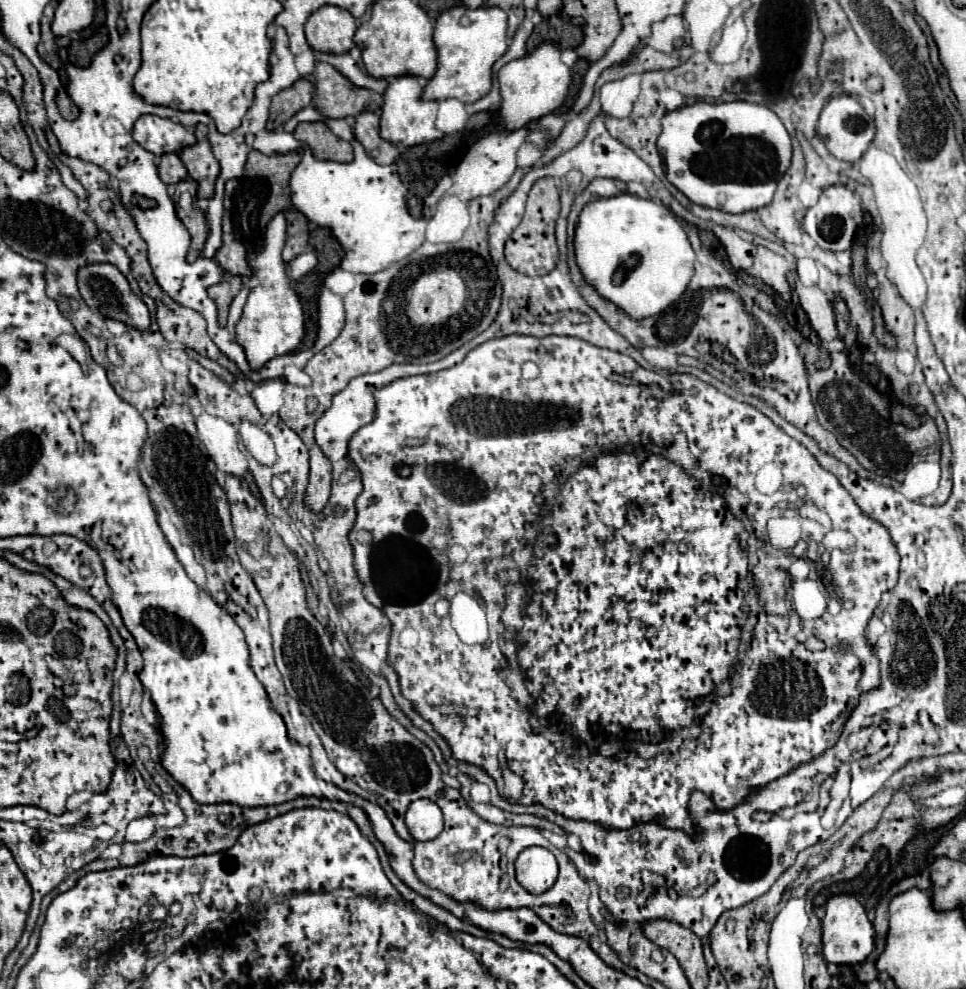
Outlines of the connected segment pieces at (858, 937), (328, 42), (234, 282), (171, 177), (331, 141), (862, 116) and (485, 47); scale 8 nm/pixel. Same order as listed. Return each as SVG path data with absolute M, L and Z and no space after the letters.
M833 896L825 906L823 926L823 956L833 964L859 964L873 952L873 926L863 906L853 896Z
M323 6L313 12L305 22L305 36L309 46L317 52L327 54L349 52L355 46L355 30L355 18L337 6Z
M227 276L223 282L209 288L209 296L215 300L215 304L219 308L219 324L221 324L221 328L225 328L225 324L227 324L229 306L231 306L231 302L237 296L239 290L241 290L241 278L239 276Z
M165 154L159 162L159 178L165 184L177 184L187 178L187 168L177 154Z
M323 122L299 124L293 134L297 140L305 142L311 148L311 152L317 160L333 160L333 162L351 162L353 160L351 144L333 136L333 132L329 132L329 128Z
M835 96L821 110L817 132L825 140L827 150L837 160L857 162L861 158L861 154L867 150L873 136L875 136L875 124L873 124L873 118L863 110L863 106L855 98L851 98L851 96Z
M465 6L449 8L439 14L433 40L437 48L437 70L425 84L423 100L441 102L447 98L457 98L463 104L475 102L491 90L493 62L499 60L507 50L505 12L489 6L475 10L467 10Z

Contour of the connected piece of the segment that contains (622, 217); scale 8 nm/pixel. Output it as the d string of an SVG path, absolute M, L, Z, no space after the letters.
M625 192L613 198L593 200L583 208L575 230L575 258L585 280L589 280L601 296L613 300L613 304L635 320L641 320L663 312L669 304L679 300L693 276L695 252L677 216L667 206Z

